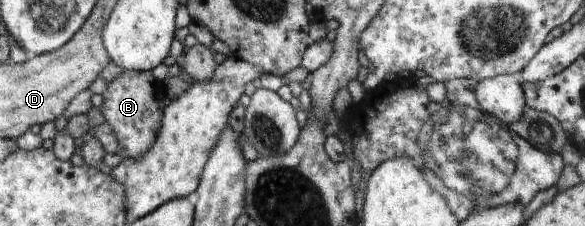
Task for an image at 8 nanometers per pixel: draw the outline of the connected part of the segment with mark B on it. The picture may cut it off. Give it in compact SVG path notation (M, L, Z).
M126 70L108 86L103 96L104 105L100 109L105 120L115 129L122 148L122 159L142 158L144 154L148 154L161 128L162 112L168 103L162 81L154 78L151 70Z

